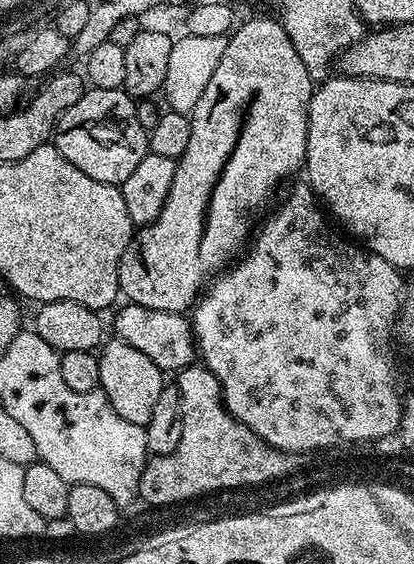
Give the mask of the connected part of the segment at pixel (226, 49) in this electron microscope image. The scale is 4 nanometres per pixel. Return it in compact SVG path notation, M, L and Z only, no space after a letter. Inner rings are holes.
M253 17L236 26L224 42L219 67L211 71L199 103L188 114L191 123L191 139L187 151L176 158L175 175L167 191L161 213L149 225L140 226L133 239L123 251L119 263L119 289L126 302L151 307L155 311L185 313L192 310L196 300L208 286L211 279L201 279L197 269L197 243L201 224L207 220L203 215L203 203L207 193L218 184L218 177L227 160L233 155L229 145L234 143L239 107L245 103L253 89L273 89L277 81L297 81L308 75L295 51L295 43L273 17Z

